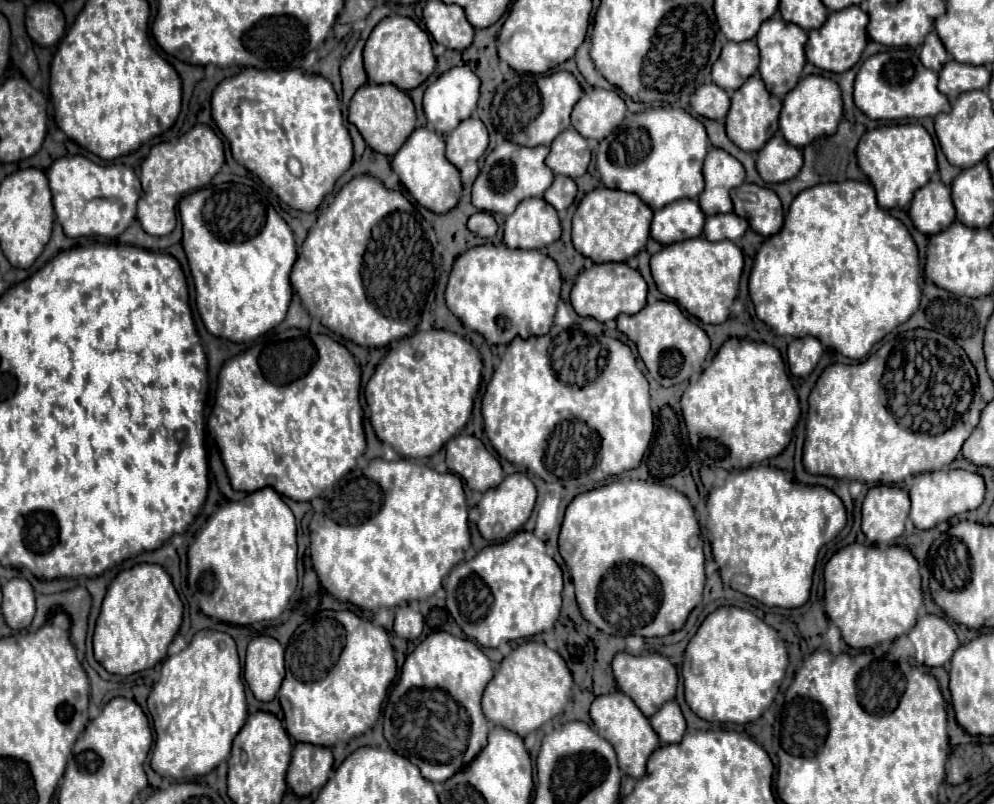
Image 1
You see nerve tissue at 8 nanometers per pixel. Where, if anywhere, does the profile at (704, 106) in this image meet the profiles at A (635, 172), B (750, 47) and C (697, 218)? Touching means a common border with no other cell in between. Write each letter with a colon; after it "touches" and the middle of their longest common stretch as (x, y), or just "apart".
A: touches (693, 113)
B: touches (720, 86)
C: apart

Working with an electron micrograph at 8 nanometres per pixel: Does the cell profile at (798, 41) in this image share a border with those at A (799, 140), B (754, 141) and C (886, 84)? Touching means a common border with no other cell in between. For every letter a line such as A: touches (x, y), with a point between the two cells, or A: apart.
A: touches (792, 88)
B: touches (766, 87)
C: apart

